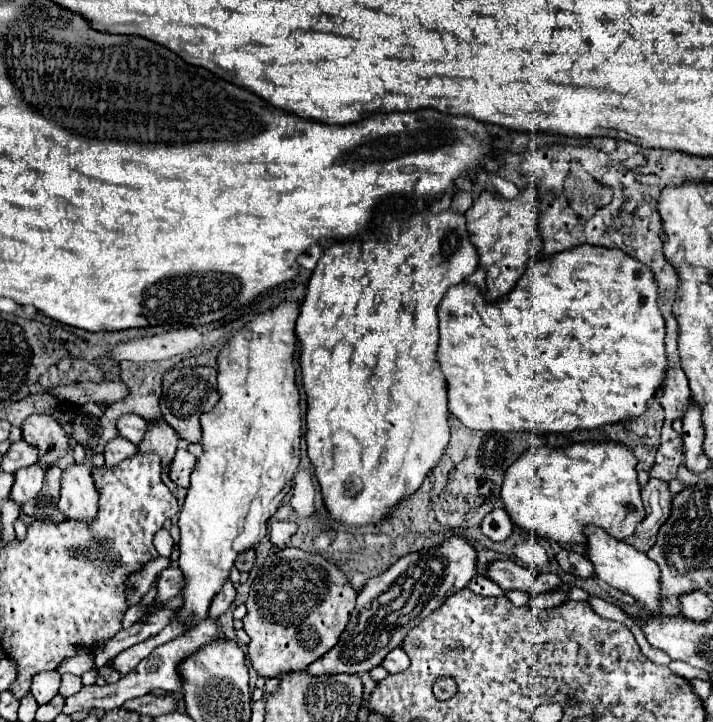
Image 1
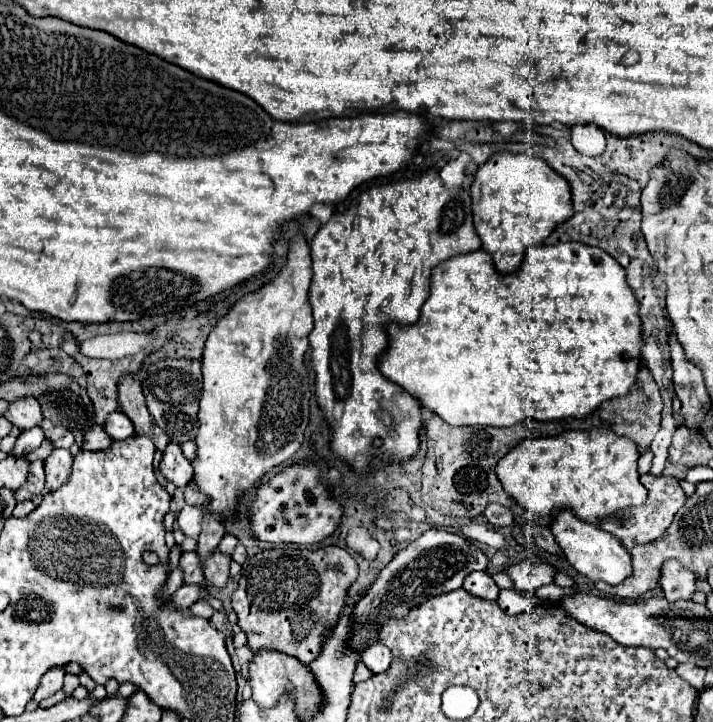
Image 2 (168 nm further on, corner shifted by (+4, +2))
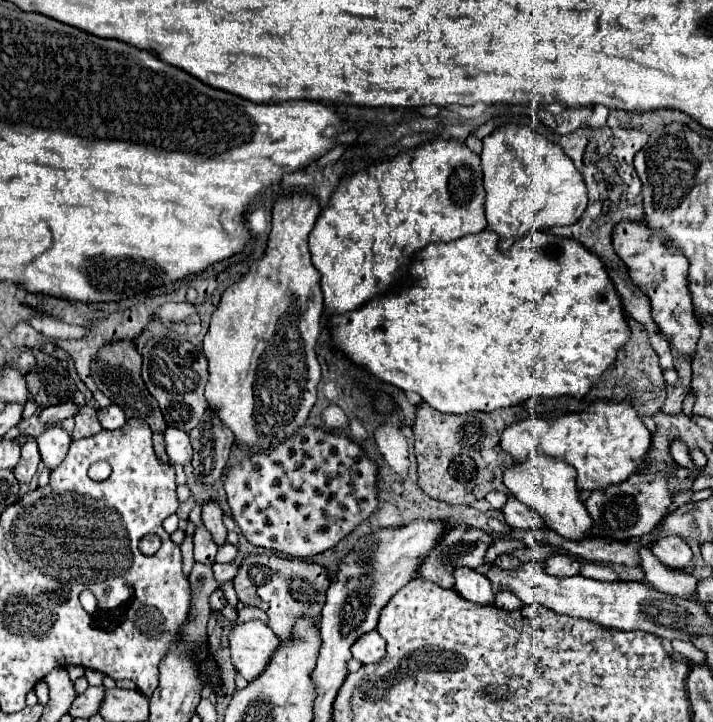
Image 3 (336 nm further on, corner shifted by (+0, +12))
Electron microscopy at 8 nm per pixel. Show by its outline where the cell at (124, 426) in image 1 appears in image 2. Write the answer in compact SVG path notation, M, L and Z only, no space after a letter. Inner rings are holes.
M120 410L114 414L108 414L106 422L104 422L104 430L108 432L110 438L114 440L126 440L130 436L134 436L134 426L132 422L126 418L126 414L122 414Z

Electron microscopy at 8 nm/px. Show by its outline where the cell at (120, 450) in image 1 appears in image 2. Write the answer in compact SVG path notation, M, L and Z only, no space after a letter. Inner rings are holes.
M98 424L92 426L92 430L86 432L86 436L84 436L84 450L106 450L112 444L114 444L114 440Z

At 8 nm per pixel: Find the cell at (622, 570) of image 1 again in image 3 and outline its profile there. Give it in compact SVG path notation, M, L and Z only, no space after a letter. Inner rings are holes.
M532 452L526 462L516 462L506 468L502 480L510 494L538 512L540 520L548 528L570 540L586 538L586 532L592 526L590 516L584 502L580 500L580 490L574 480L574 468L570 468L564 460L550 460L548 456L542 456L542 452Z

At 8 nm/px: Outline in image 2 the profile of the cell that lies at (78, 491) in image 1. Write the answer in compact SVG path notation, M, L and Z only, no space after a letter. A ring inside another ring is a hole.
M54 448L54 452L44 460L44 468L46 468L46 490L52 492L58 486L66 484L70 478L70 466L74 462L74 456L70 454L70 450L64 448Z

